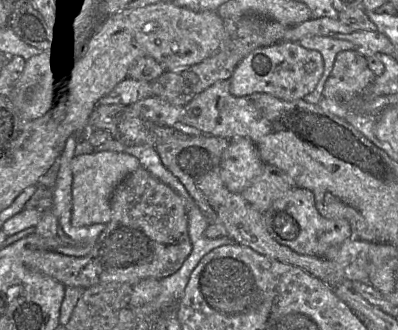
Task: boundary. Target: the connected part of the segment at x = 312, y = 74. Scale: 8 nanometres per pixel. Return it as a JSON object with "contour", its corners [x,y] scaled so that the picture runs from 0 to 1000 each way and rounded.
{"contour":[[[706,124],[638,148],[593,200],[578,282],[590,294],[671,282],[714,306],[754,303],[789,276],[812,215],[814,182],[799,155],[769,148],[749,127]]]}

